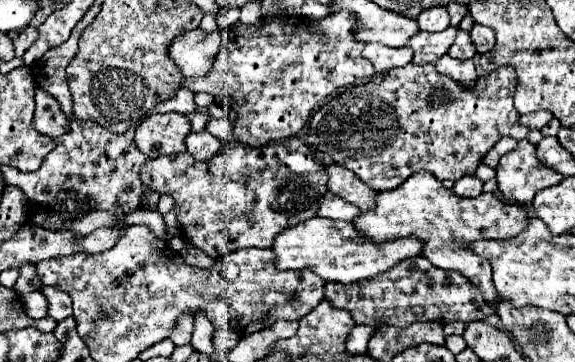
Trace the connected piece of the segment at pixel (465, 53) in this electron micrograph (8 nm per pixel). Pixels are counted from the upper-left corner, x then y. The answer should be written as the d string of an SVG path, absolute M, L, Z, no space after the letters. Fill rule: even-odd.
M458 30L456 40L454 40L454 44L450 46L448 54L450 54L452 58L460 58L460 60L472 58L472 56L476 54L476 48L474 48L474 44L472 44L472 40L470 40L470 34Z

